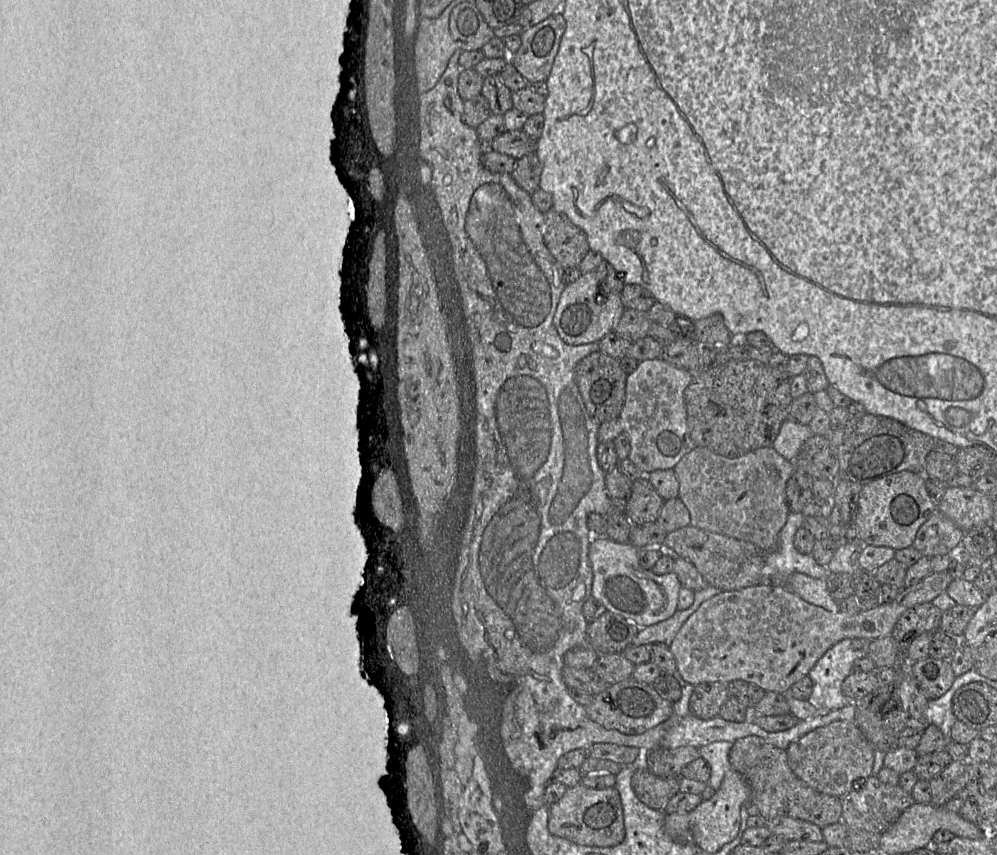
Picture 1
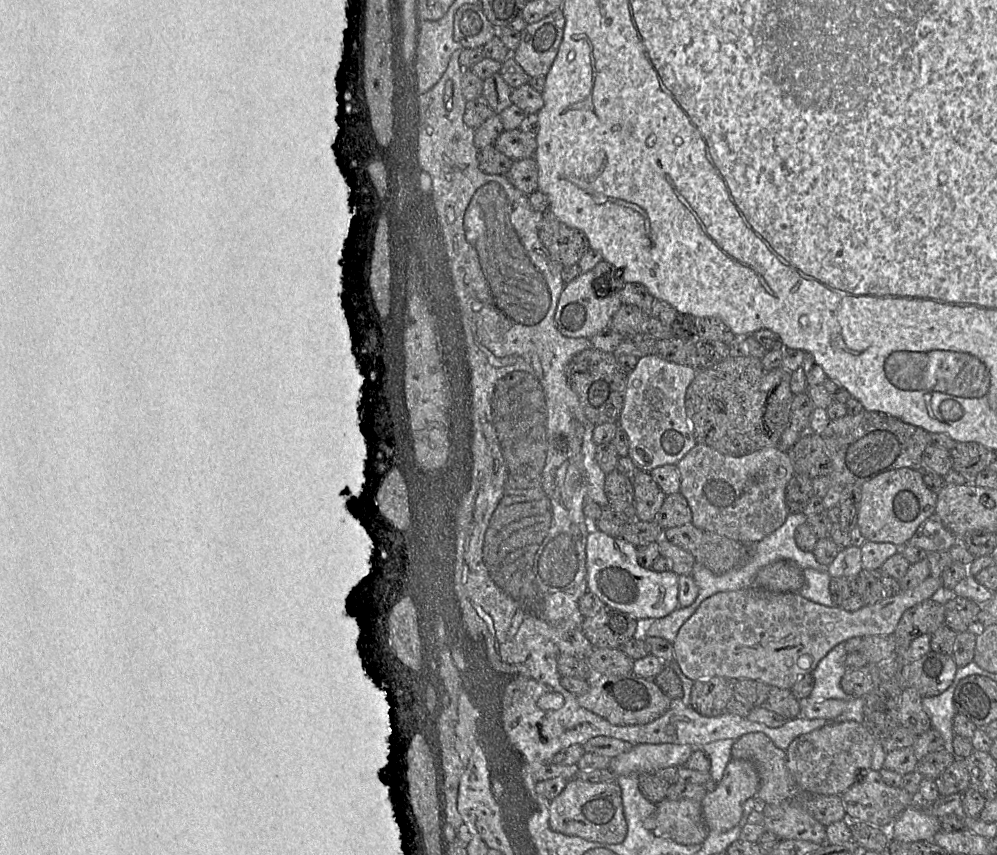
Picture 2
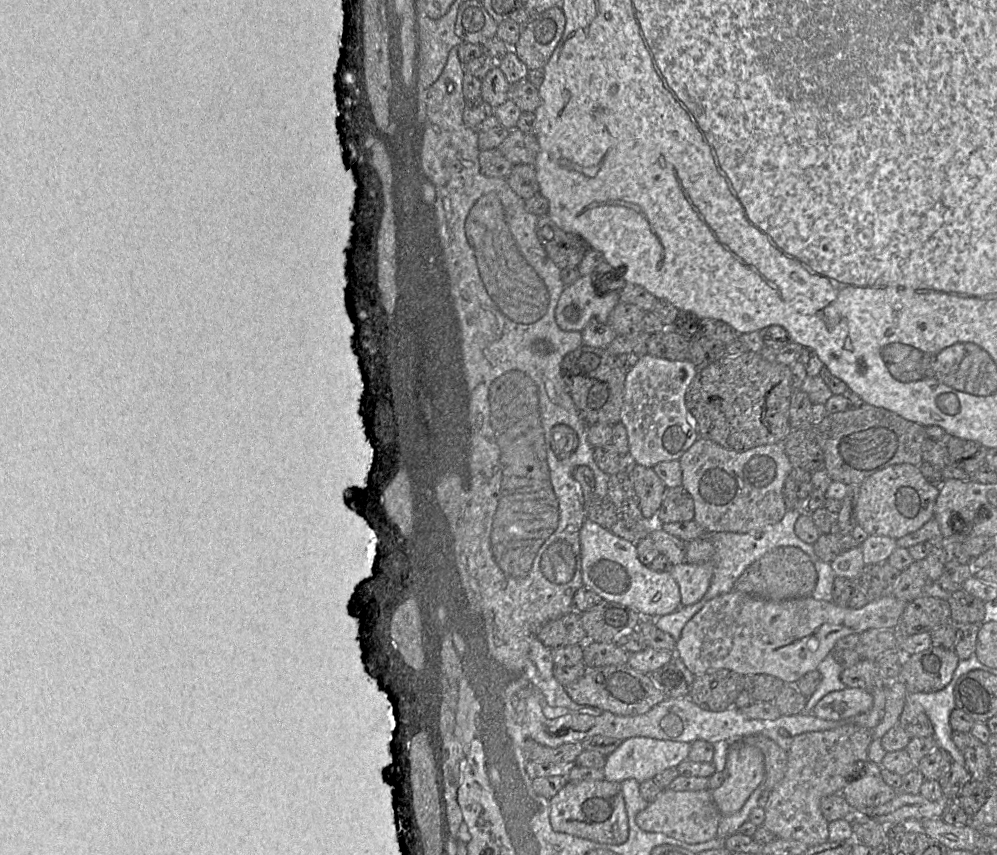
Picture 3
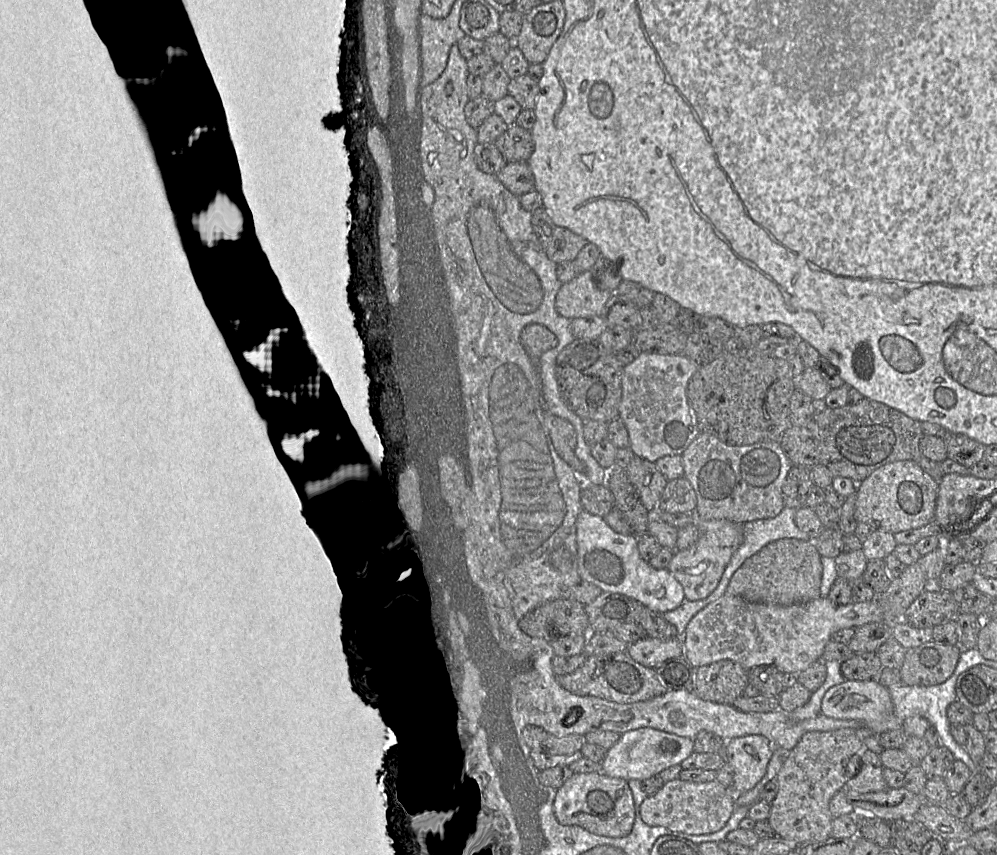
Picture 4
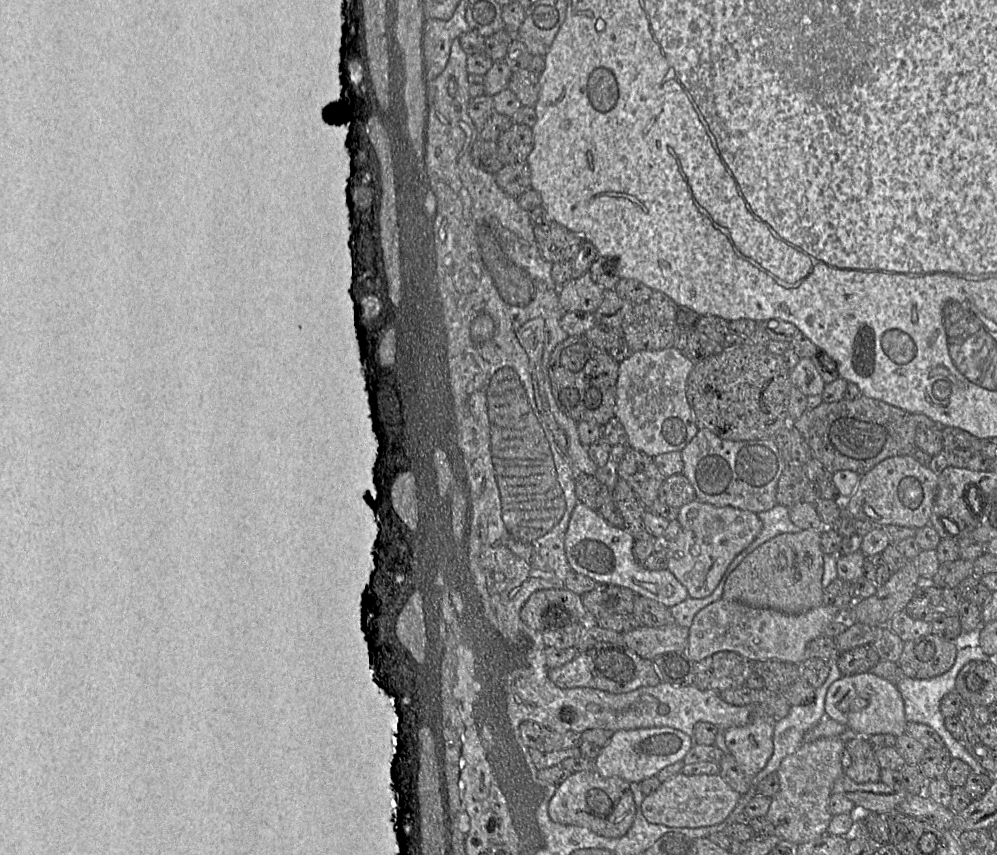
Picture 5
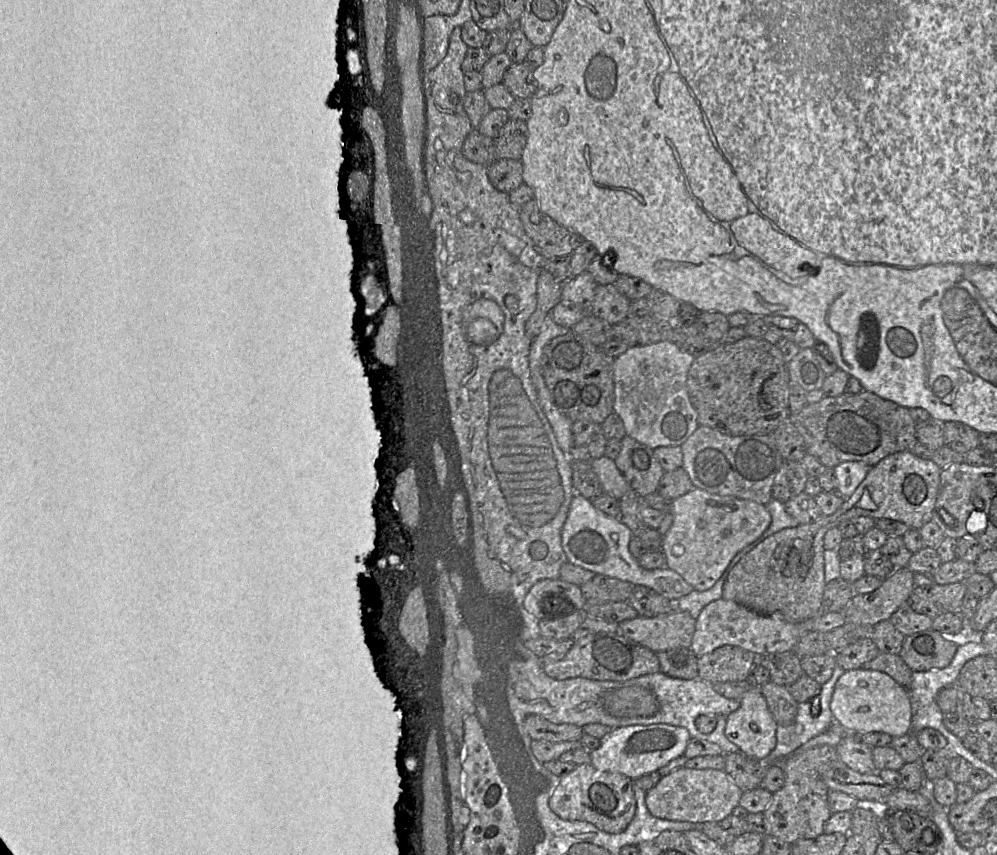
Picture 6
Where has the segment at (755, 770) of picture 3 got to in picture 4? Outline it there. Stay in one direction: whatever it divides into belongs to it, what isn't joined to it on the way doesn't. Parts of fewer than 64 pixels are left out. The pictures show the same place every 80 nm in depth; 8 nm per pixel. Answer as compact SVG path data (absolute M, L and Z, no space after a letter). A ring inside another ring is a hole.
M746 735L724 742L726 743L726 762L733 770L732 796L735 801L737 795L751 790L764 777L774 746L761 735Z

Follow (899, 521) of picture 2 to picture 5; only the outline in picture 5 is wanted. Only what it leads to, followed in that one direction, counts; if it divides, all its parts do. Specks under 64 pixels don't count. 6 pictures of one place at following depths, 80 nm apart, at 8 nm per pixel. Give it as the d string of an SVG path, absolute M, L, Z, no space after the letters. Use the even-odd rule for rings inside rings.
M913 455L890 457L861 475L854 493L843 502L844 512L855 520L866 520L872 523L874 527L898 525L920 529L930 524L937 485L938 473L919 463Z

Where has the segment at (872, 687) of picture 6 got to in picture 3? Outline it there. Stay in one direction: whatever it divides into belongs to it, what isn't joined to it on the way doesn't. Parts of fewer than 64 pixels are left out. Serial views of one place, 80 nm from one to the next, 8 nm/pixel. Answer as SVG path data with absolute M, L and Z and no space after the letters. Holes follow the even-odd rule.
M846 687L825 695L812 714L824 720L842 720L868 712L874 703L873 693L862 688Z

